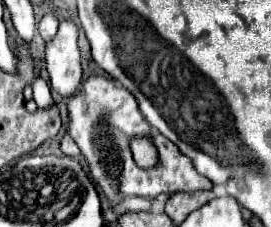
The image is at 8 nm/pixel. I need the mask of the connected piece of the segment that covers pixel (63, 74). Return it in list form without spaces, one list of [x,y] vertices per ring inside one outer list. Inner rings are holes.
[[[61,22],[57,36],[47,44],[45,52],[51,88],[63,98],[73,96],[81,84],[81,62],[77,46],[77,24]]]

